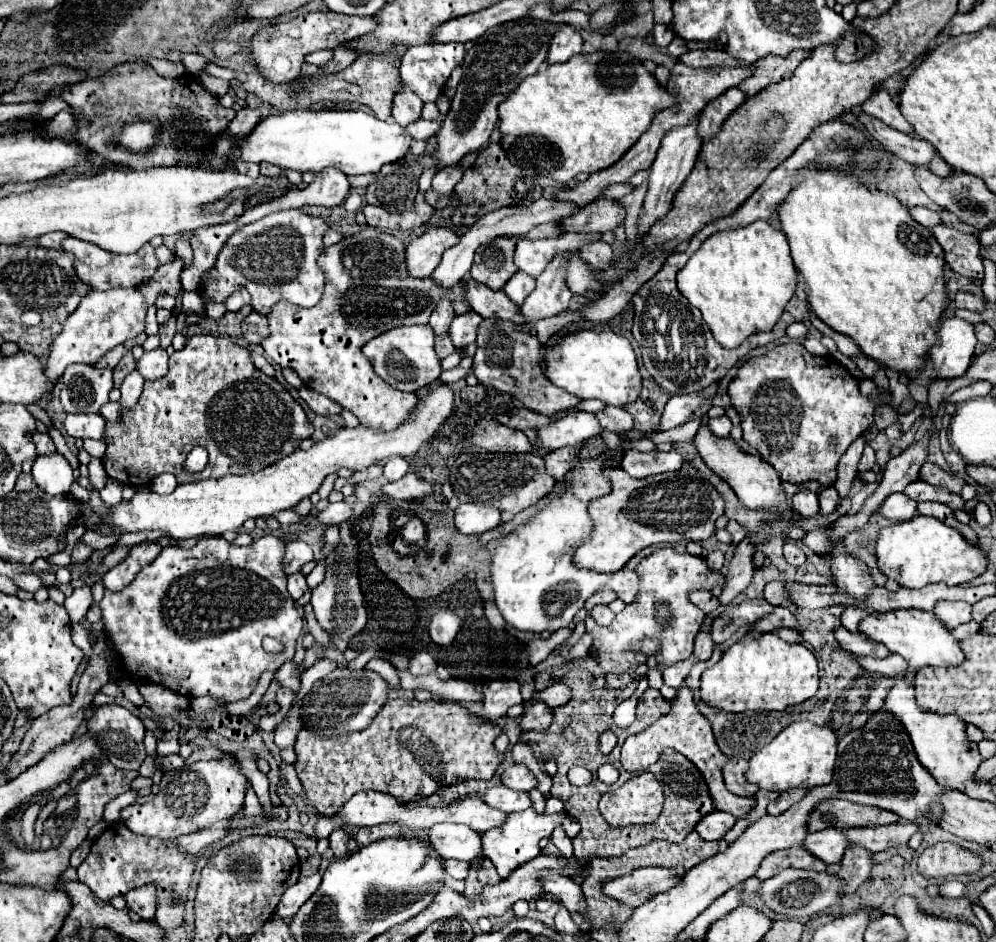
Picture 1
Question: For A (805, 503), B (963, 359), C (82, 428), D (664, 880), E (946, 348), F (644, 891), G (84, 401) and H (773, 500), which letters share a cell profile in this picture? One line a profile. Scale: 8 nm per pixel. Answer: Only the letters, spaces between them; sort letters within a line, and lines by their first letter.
A
B E
C
D F
G
H

